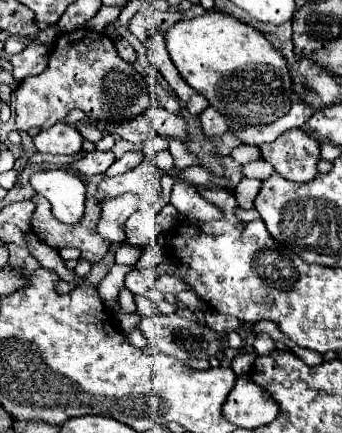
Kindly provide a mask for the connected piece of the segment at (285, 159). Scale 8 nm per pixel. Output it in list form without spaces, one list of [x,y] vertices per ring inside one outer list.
[[[300,129],[284,131],[276,141],[260,145],[262,157],[272,163],[276,173],[290,181],[310,181],[318,171],[316,163],[320,159],[320,145],[314,135]]]

